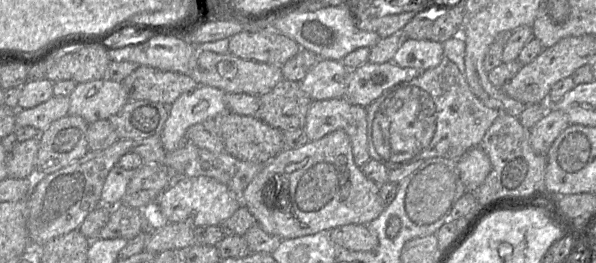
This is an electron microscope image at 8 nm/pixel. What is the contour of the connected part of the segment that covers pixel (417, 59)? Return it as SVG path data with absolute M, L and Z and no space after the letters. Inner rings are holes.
M405 39L395 53L392 62L400 67L427 70L438 66L444 56L443 43Z

